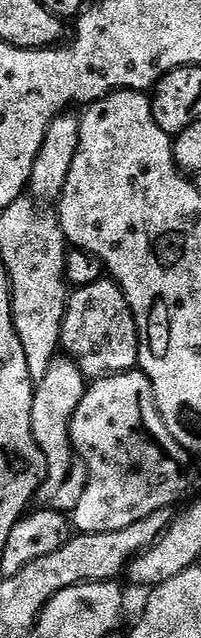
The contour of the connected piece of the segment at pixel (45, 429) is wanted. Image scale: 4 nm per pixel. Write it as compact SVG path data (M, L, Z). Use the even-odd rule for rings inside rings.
M57 357L50 361L50 369L46 369L46 377L34 384L32 404L30 405L30 429L34 433L34 441L42 451L44 458L44 479L36 490L35 502L40 505L51 505L58 489L66 482L70 473L74 452L70 425L74 417L74 409L82 405L82 397L86 390L86 380L80 367L72 359Z

